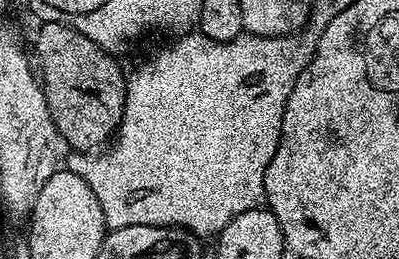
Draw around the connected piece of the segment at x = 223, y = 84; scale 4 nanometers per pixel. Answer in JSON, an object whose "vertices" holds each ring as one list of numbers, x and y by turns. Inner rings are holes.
{"vertices":[[200,32,193,33,176,39,171,46,164,47,155,58,148,59,134,75,131,73,127,77,122,119,118,125,118,133,109,143,110,155,102,154,106,152,70,152,65,155,65,169,79,174,88,184,88,188,96,192,96,200,100,200,100,208,104,212,104,220,110,230,129,226,180,226,184,230,189,230,191,234,217,236,233,218,240,216,240,212,256,210,263,205,266,196,264,176,268,172,268,164,272,164,272,156,276,156,276,148,282,139,288,96,292,96,292,88,300,72,304,72,304,68,312,60,315,35,309,32,305,37,299,36,298,33,266,37,243,32,230,42,217,42]]}

